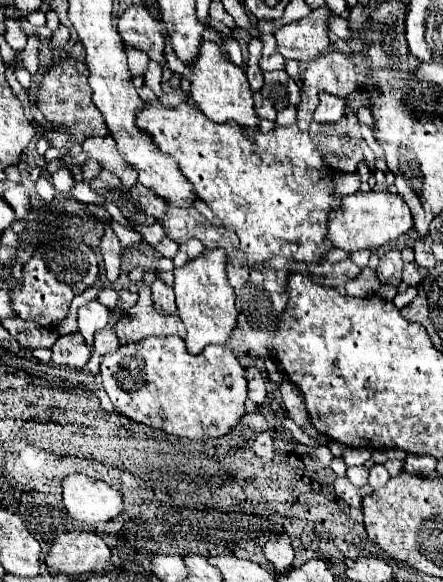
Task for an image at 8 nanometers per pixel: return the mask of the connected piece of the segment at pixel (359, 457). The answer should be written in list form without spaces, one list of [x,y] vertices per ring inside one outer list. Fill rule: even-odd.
[[[346,448],[342,454],[342,460],[346,462],[346,466],[362,466],[370,458],[372,454],[368,448]]]

